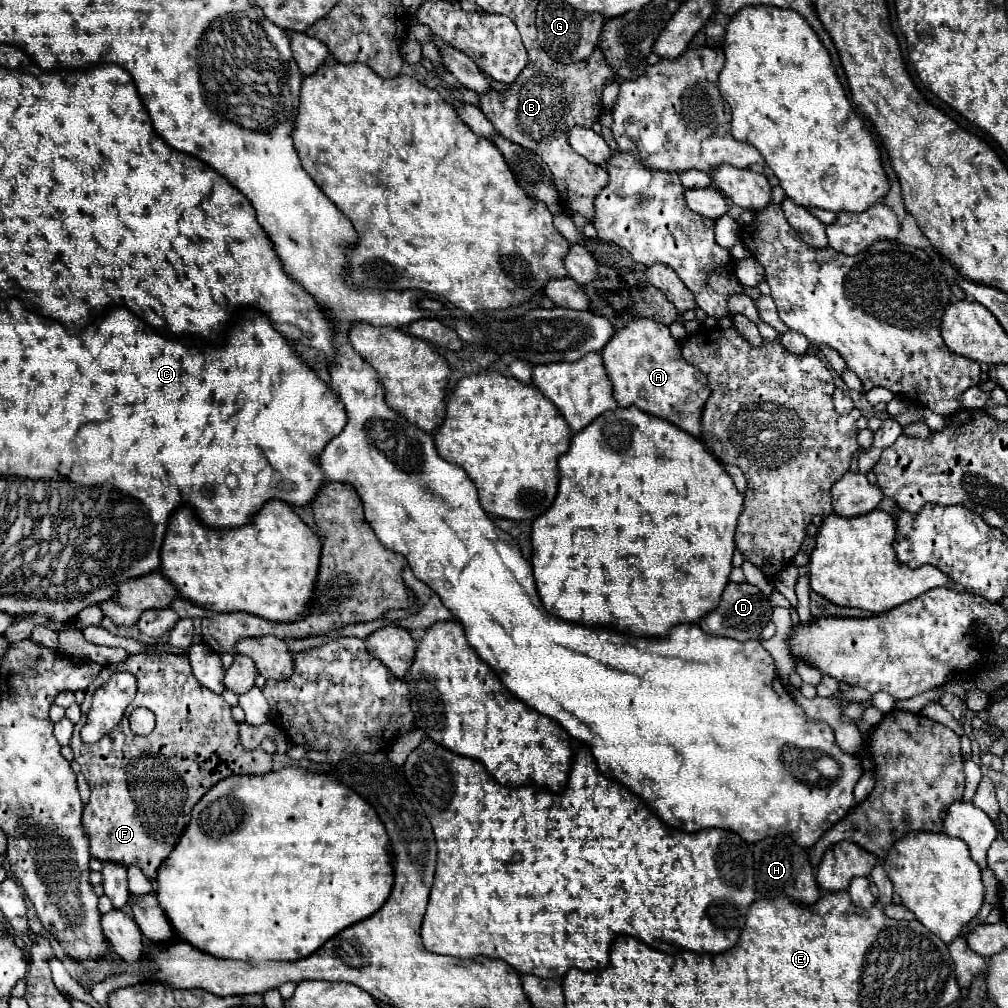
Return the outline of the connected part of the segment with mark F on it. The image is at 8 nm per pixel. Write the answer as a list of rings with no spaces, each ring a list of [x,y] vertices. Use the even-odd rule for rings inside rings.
[[[151,652],[133,654],[121,664],[105,666],[89,684],[85,696],[87,698],[81,704],[81,720],[75,724],[69,746],[91,786],[91,800],[85,804],[83,824],[91,840],[91,856],[101,862],[123,866],[135,864],[149,880],[155,880],[161,862],[171,854],[189,824],[193,806],[207,790],[233,772],[271,772],[271,756],[263,752],[263,748],[243,748],[239,740],[239,724],[231,716],[231,706],[195,680],[187,656]],[[117,670],[127,670],[137,678],[137,696],[111,734],[95,744],[83,744],[79,740],[79,730],[87,720],[91,694]],[[135,706],[145,706],[157,718],[155,730],[147,736],[137,736],[129,728],[129,716]]]

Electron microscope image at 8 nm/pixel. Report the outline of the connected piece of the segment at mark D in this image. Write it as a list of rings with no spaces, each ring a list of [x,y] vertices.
[[[729,582],[723,596],[721,596],[721,602],[719,606],[707,614],[705,618],[701,618],[699,626],[709,632],[709,634],[717,634],[717,636],[727,636],[727,638],[733,638],[733,640],[739,640],[739,642],[747,642],[747,640],[757,640],[761,630],[765,628],[765,624],[771,620],[771,604],[769,600],[753,586],[753,584],[735,584],[735,582]]]

